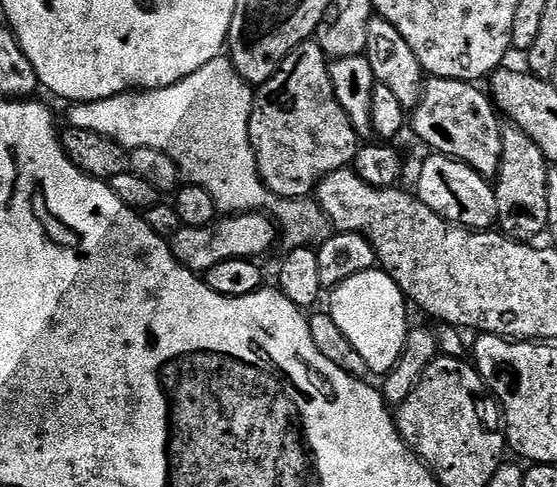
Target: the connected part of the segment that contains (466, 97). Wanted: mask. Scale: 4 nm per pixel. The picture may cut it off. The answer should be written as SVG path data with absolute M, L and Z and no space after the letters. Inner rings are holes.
M427 78L422 85L422 96L412 109L414 131L420 142L431 147L431 152L458 159L485 179L494 181L500 169L504 123L491 96L478 87L481 86L477 82Z

